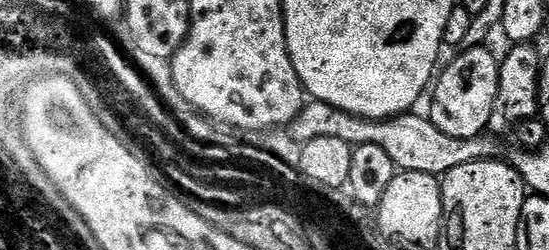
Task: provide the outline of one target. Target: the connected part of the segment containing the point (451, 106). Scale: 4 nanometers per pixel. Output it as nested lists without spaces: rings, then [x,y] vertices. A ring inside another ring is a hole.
[[[488,47],[464,49],[442,72],[435,78],[432,93],[432,113],[430,120],[446,135],[454,135],[458,139],[479,137],[488,129],[488,120],[494,111],[494,103],[498,99],[500,86],[500,61],[488,50]]]

